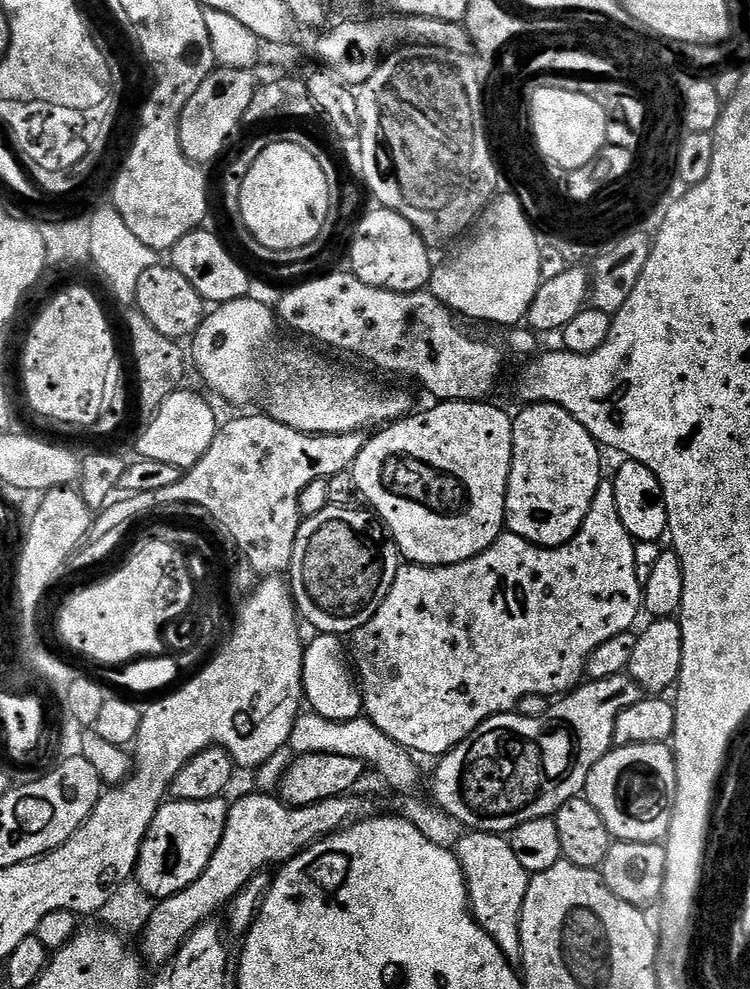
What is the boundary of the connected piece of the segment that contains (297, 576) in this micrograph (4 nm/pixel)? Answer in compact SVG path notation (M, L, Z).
M356 506L326 507L318 514L307 517L296 535L292 565L287 575L292 576L290 587L297 613L303 623L316 628L312 630L317 633L344 638L366 626L366 622L374 618L374 610L382 606L382 598L390 594L390 586L394 586L394 578L402 567L400 548L395 540L371 511L363 511L359 512Z

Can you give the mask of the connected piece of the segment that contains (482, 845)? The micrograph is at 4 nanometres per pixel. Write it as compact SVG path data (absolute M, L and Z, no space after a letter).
M469 831L454 849L462 866L464 881L468 887L468 902L472 916L494 938L498 950L509 962L519 961L522 950L520 919L526 902L526 890L530 873L518 862L507 835L494 832Z

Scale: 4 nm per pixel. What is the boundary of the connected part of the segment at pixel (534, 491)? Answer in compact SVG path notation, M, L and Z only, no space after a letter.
M528 404L512 422L512 465L504 518L507 531L542 548L560 548L576 536L602 482L601 445L557 404Z

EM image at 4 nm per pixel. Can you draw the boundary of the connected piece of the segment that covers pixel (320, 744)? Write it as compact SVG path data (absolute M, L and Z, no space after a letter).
M313 712L301 713L295 720L288 746L297 755L302 753L337 754L344 758L358 758L365 764L371 764L371 762L376 764L384 760L387 784L404 792L416 785L420 778L415 762L417 759L411 752L390 739L382 730L378 730L371 720L364 716L354 720L328 720Z

